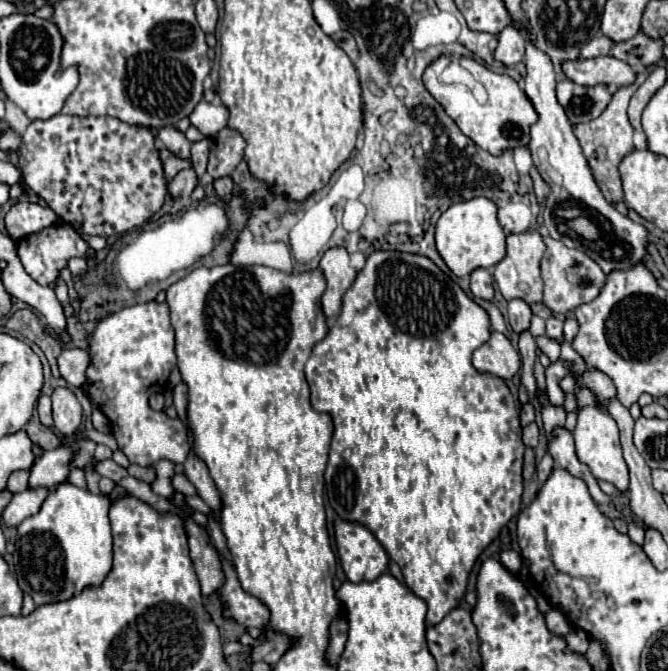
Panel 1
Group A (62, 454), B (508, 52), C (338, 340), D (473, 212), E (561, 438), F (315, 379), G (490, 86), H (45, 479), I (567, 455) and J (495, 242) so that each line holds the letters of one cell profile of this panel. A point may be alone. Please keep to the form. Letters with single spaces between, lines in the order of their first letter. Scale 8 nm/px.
A H
B
C F
D J
E I
G

